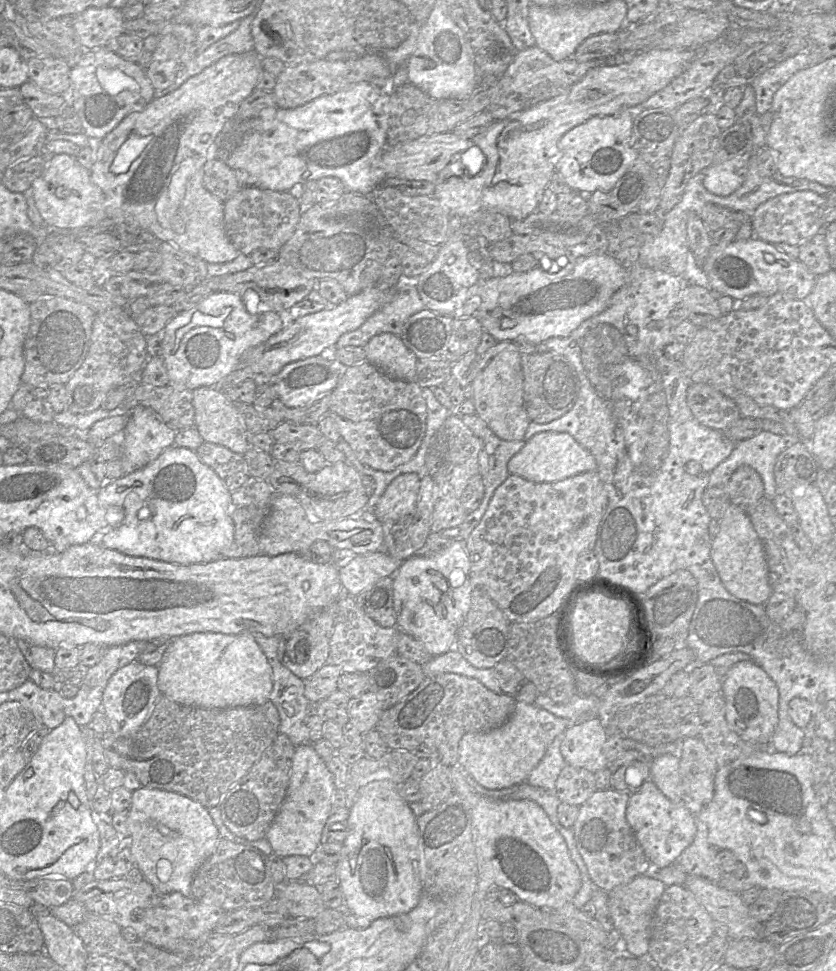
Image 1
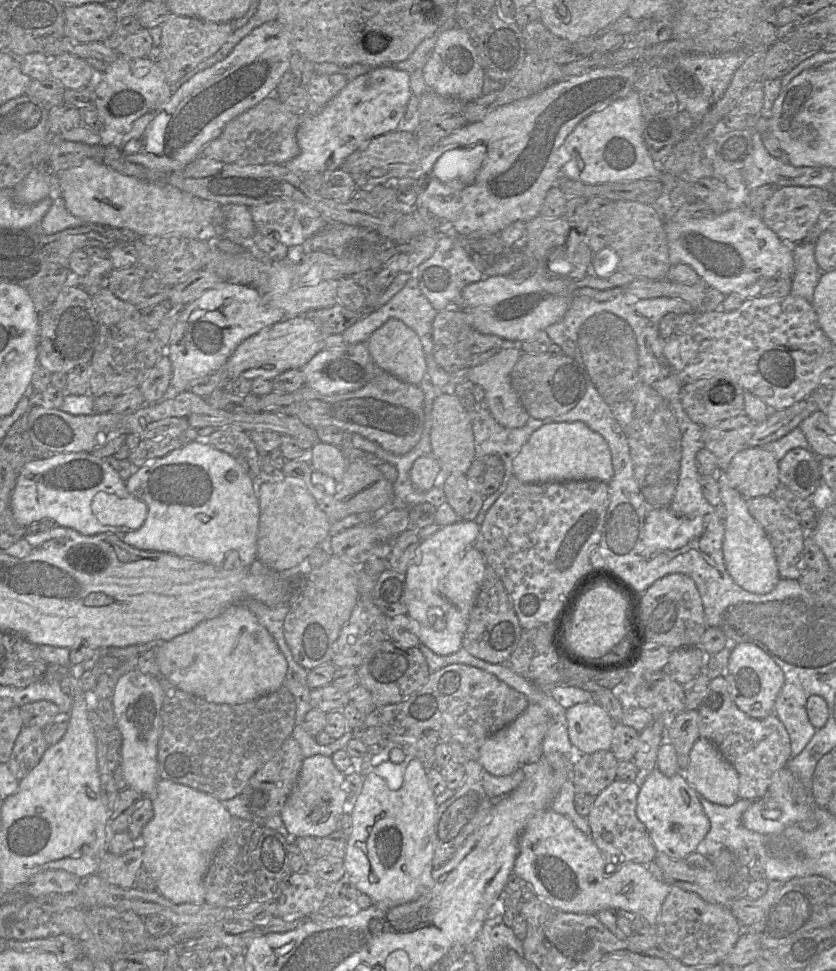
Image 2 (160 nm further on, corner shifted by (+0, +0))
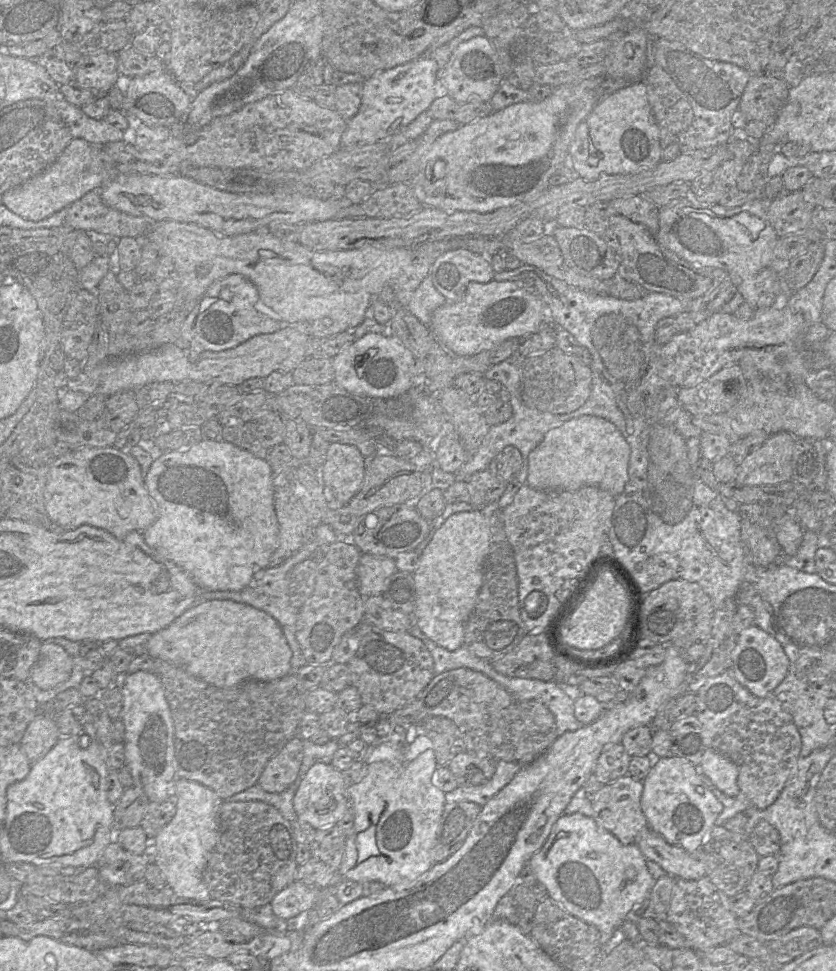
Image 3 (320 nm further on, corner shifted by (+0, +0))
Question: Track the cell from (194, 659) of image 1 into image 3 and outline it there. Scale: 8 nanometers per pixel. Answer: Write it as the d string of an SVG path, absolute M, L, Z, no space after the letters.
M210 600L191 605L145 644L132 649L135 656L147 654L167 661L218 688L234 687L247 680L274 681L291 673L292 652L277 621L264 611L231 600Z

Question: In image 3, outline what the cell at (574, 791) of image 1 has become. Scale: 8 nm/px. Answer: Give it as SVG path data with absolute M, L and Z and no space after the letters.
M620 744L608 745L599 756L593 775L603 784L609 784L628 774L631 756Z

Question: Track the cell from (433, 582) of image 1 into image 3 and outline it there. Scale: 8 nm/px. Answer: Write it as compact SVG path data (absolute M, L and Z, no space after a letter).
M482 508L458 512L435 531L413 573L416 602L412 619L435 644L455 651L463 645L465 625L483 583L490 547L489 518Z

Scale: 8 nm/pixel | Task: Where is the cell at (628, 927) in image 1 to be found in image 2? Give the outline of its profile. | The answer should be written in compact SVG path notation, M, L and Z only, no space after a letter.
M548 808L534 815L522 831L513 873L532 886L536 897L549 902L557 910L593 915L602 910L628 911L642 916L648 926L656 927L670 885L657 880L643 864L625 863L612 873L606 873L605 866L604 856L592 838L581 832L569 818Z

